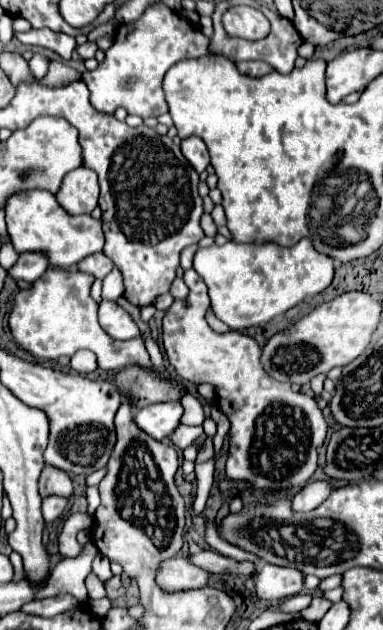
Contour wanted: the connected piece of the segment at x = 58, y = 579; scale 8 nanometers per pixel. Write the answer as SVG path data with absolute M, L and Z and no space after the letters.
M89 543L83 549L83 555L79 559L61 559L57 567L51 571L47 587L35 595L35 599L45 599L57 593L71 593L75 595L81 603L87 599L87 589L85 589L85 577L91 573L91 561L97 553L97 547Z

